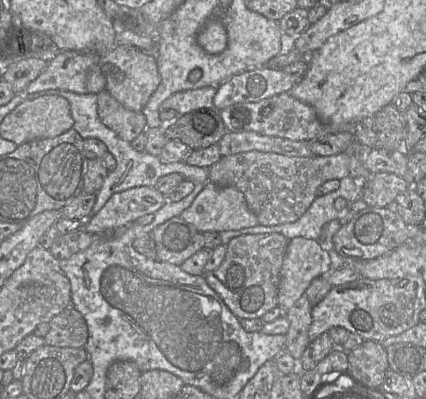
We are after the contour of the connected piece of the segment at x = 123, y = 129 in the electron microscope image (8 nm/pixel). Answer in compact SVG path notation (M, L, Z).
M106 90L97 94L97 112L106 127L130 143L147 129L142 111L135 112L125 108Z

